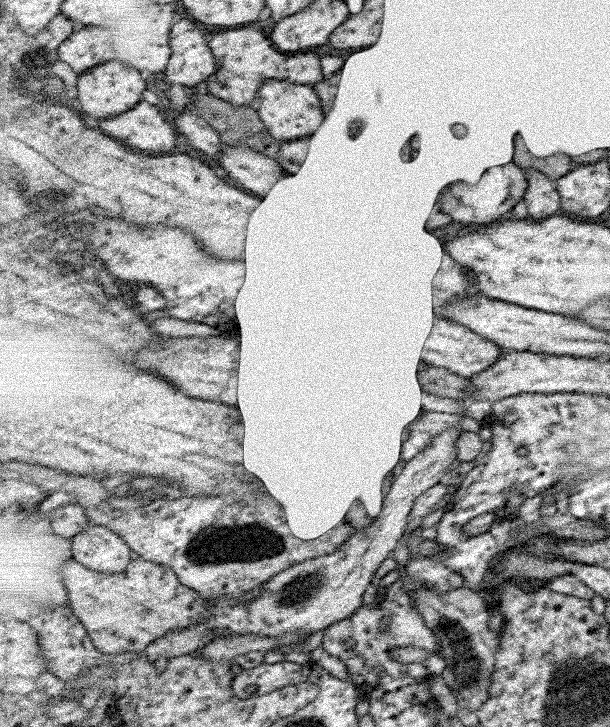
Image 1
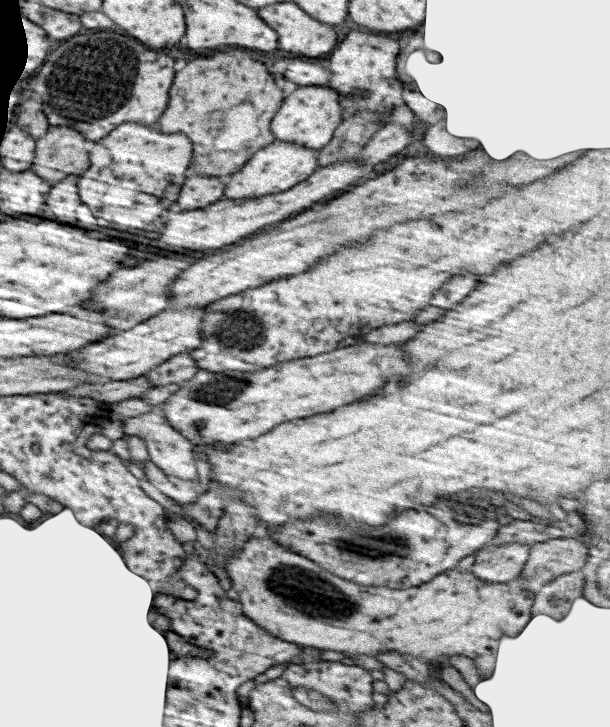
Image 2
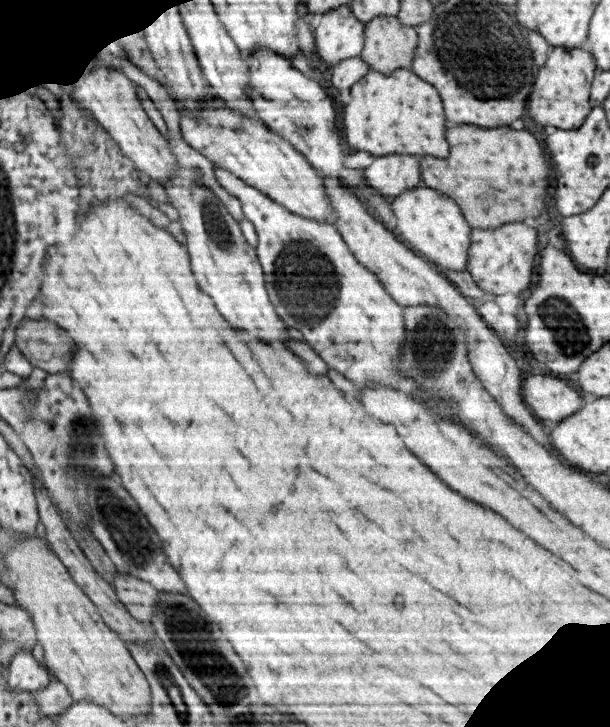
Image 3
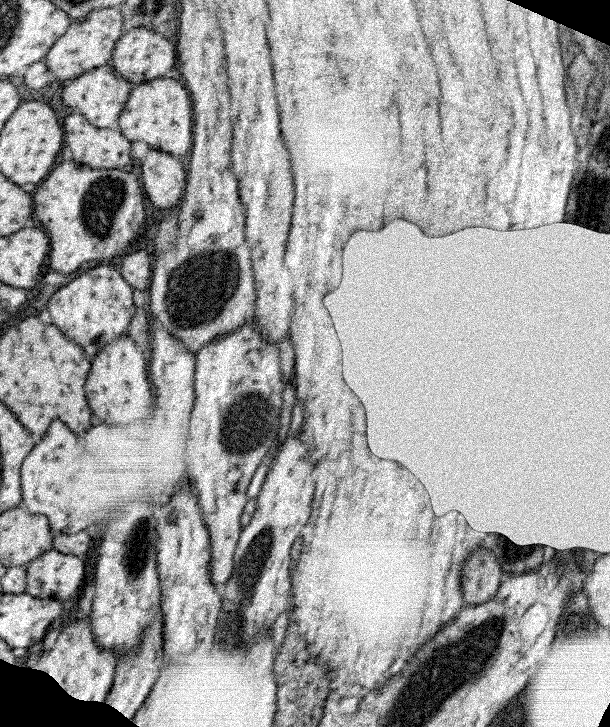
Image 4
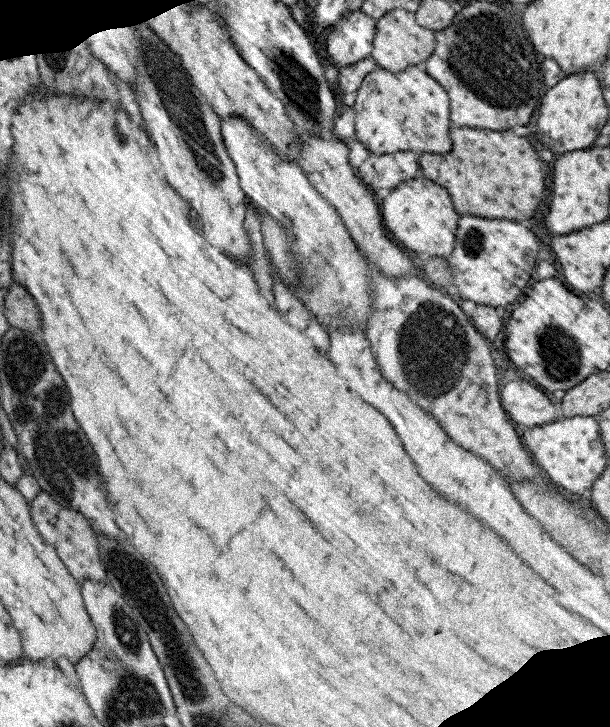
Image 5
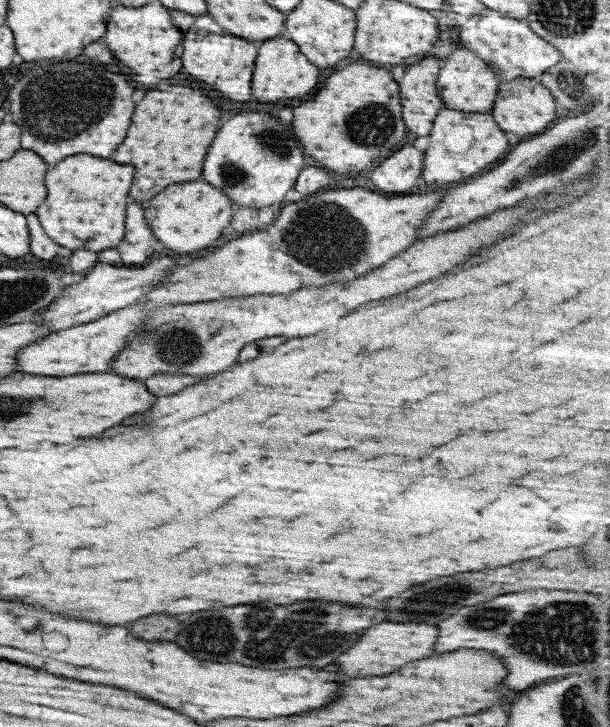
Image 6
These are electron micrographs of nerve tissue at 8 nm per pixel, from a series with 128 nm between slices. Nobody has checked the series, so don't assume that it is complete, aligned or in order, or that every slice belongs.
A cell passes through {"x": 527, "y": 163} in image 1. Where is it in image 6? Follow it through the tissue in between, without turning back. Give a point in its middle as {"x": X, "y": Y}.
{"x": 18, "y": 183}

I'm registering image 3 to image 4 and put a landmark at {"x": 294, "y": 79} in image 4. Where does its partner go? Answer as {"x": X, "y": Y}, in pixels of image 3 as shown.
{"x": 516, "y": 555}

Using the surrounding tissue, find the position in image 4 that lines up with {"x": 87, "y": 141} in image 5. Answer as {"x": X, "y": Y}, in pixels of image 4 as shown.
{"x": 325, "y": 675}

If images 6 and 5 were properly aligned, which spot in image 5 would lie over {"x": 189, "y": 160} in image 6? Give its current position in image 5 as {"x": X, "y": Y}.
{"x": 466, "y": 193}

